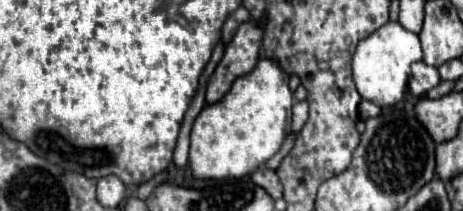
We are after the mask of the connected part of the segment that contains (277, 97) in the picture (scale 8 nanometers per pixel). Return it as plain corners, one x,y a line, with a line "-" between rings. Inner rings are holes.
265,57
259,59
257,67
237,77
231,91
217,103
217,105
205,105
201,113
195,117
193,129
191,129
191,147
189,147
189,167
195,179
239,179
245,175
251,175
255,169
263,167
285,141
289,129
291,129
291,107
293,107
293,95
289,91
289,77
275,65
275,61
267,61

